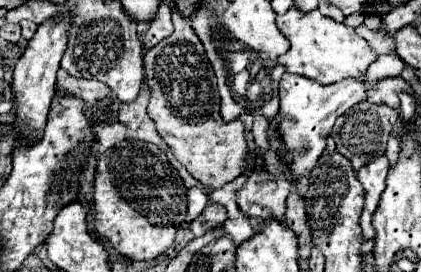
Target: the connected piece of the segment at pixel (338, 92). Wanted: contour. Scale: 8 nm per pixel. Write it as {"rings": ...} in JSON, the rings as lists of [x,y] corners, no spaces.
{"rings":[[[379,55],[375,63],[371,63],[365,79],[361,83],[357,81],[341,81],[333,87],[317,87],[317,83],[311,83],[311,79],[301,79],[299,75],[289,75],[285,73],[281,83],[279,83],[279,123],[277,123],[277,133],[279,139],[283,141],[285,161],[289,163],[289,169],[293,177],[307,175],[321,153],[327,146],[327,137],[335,125],[335,119],[349,111],[353,105],[363,101],[365,97],[365,87],[369,83],[377,83],[377,79],[385,77],[397,77],[401,69],[405,67],[403,59],[397,59],[397,55]]]}

